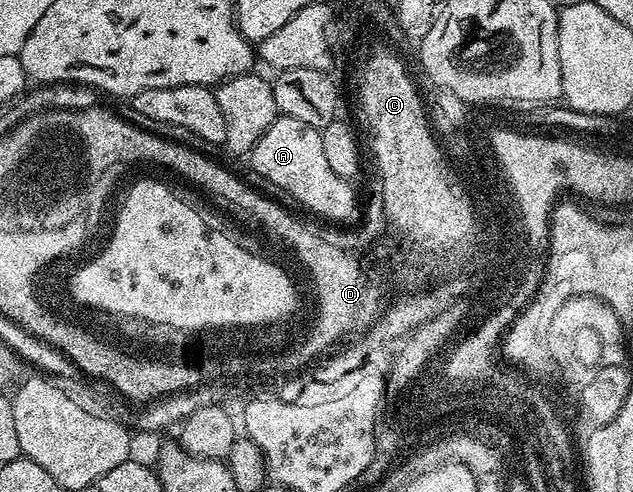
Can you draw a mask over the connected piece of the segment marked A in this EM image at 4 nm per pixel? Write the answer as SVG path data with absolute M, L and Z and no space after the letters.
M277 116L274 123L254 143L250 154L252 169L264 181L269 181L276 189L281 189L288 197L293 197L304 209L325 217L328 223L352 221L362 213L361 202L356 202L356 193L352 181L346 181L334 175L330 163L326 160L326 150L322 147L321 130L310 127L298 119Z

